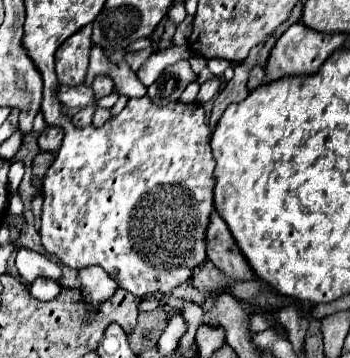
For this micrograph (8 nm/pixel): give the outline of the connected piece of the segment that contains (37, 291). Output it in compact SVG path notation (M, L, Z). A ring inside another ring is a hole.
M39 279L39 281L35 281L35 285L29 287L29 291L31 291L31 295L33 295L35 299L51 301L51 299L55 299L55 297L59 295L61 285L55 283L55 281L51 281L51 279Z

